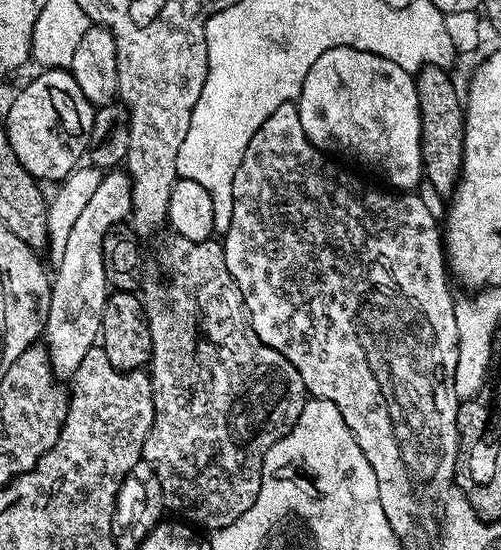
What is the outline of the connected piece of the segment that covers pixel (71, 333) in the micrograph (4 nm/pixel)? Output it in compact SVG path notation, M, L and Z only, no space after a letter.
M108 170L76 220L63 259L55 264L55 274L51 279L51 309L45 322L43 346L49 353L49 365L54 376L61 378L62 375L65 381L74 376L87 351L96 346L100 338L102 313L111 289L103 266L103 237L107 230L124 222L132 214L132 188L133 183L127 171Z

